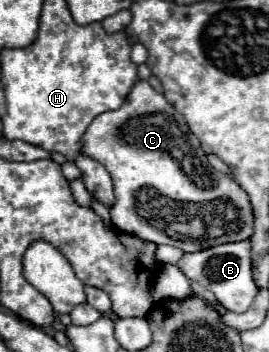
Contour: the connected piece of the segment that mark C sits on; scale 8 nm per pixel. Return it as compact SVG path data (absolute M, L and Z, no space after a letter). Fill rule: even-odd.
M143 80L119 110L103 112L89 124L79 152L105 164L113 176L117 202L111 208L111 220L121 232L133 232L153 244L171 244L183 252L253 236L253 208L247 192L229 174L211 168L185 118L177 116L165 96Z

